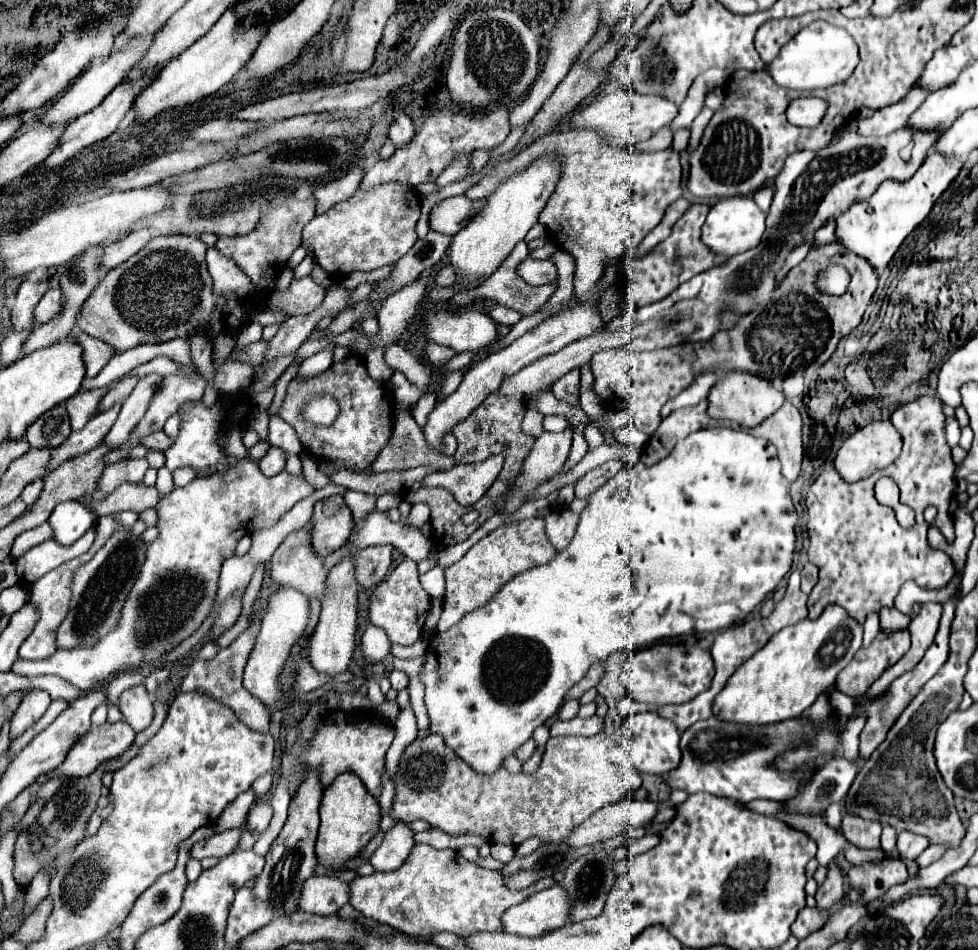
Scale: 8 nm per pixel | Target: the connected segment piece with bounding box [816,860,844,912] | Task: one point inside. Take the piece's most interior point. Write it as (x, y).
(831, 891)

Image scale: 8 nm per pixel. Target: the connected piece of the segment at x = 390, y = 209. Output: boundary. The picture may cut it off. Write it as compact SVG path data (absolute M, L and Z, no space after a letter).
M388 182L372 186L370 190L358 190L352 198L338 202L328 212L316 216L304 226L304 242L310 244L314 258L322 270L330 276L346 276L352 272L372 272L386 264L398 262L416 242L416 222L420 218L420 198L412 186L400 182Z

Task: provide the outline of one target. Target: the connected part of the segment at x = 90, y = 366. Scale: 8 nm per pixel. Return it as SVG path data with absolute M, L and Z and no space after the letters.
M74 326L74 330L72 330L72 336L78 338L78 342L80 342L82 350L84 350L86 378L94 378L94 376L108 364L108 360L116 354L116 352L112 350L112 346L108 346L108 344L104 344L104 342L100 342L100 340L96 340L96 338L92 338L92 336L76 330L76 326Z

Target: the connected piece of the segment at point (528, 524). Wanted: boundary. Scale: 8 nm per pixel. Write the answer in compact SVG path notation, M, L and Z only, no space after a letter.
M528 518L516 524L496 528L494 532L484 536L478 544L474 544L460 562L444 568L444 576L446 576L444 610L436 630L446 632L464 614L486 604L510 578L530 568L542 566L550 562L554 556L556 556L556 550L552 548L552 544L548 544L542 518Z

